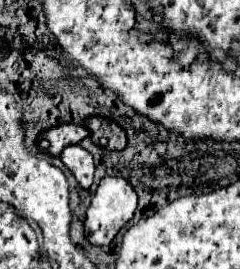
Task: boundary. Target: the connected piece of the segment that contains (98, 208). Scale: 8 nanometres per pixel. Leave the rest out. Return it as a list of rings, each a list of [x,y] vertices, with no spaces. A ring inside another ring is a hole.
[[[105,176],[87,208],[85,236],[95,246],[107,246],[117,232],[133,218],[137,194],[125,178]]]

